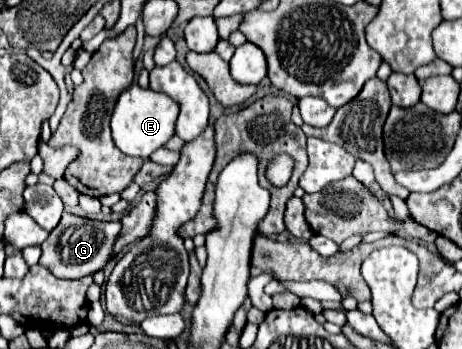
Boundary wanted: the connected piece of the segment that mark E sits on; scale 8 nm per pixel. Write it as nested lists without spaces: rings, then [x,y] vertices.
[[[132,84],[124,94],[120,94],[110,126],[112,140],[120,152],[138,158],[150,158],[150,154],[162,148],[176,134],[178,120],[178,104],[172,102],[166,94],[158,94],[152,90],[144,90],[138,84]]]

